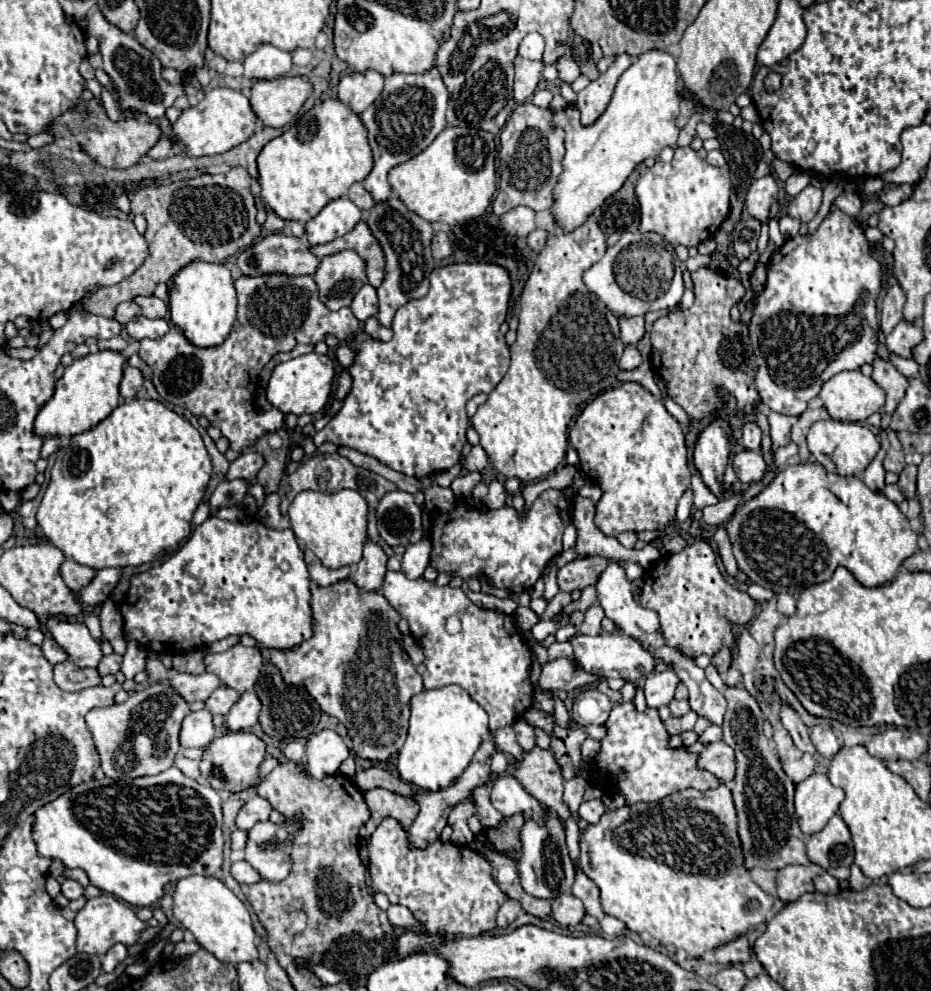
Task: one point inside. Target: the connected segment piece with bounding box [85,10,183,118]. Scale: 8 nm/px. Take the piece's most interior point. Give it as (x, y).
(136, 73)

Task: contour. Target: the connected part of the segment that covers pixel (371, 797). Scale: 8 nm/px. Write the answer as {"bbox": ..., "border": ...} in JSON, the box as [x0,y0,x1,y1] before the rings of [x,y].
{"bbox":[361,788,420,840],"border":[[[375,788],[365,792],[365,802],[371,810],[371,818],[361,826],[361,838],[369,840],[373,830],[381,824],[385,818],[393,818],[401,824],[401,828],[407,830],[417,817],[420,807],[413,799],[403,798],[395,792]]]}

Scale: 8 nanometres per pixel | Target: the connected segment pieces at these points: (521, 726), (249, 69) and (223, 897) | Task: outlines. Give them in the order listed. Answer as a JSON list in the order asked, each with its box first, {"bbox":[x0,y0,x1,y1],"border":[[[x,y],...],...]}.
[{"bbox":[515,720,537,750],"border":[[[517,720],[517,722],[515,722],[515,734],[517,734],[517,744],[519,744],[523,750],[531,750],[531,748],[537,744],[533,726],[525,724],[523,720]]]},{"bbox":[243,44,293,80],"border":[[[263,44],[251,56],[245,58],[243,66],[245,66],[245,78],[273,80],[273,78],[285,76],[291,70],[293,62],[291,62],[289,52],[269,46],[269,44]]]},{"bbox":[173,876,259,966],"border":[[[189,876],[179,880],[173,892],[173,914],[217,960],[233,966],[259,960],[259,950],[253,944],[255,930],[249,910],[221,880],[205,876]]]}]

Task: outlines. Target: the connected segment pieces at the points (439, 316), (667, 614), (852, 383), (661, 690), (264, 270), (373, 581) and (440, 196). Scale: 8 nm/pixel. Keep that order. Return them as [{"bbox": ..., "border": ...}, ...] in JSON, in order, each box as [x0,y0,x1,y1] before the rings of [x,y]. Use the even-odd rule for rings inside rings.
[{"bbox":[313,264,511,480],"border":[[[451,264],[451,266],[443,266],[443,268],[433,270],[431,286],[429,286],[427,296],[419,298],[419,300],[409,300],[405,306],[401,306],[397,310],[393,326],[391,326],[391,330],[393,330],[393,340],[391,342],[375,340],[367,332],[361,332],[361,334],[355,336],[355,340],[351,342],[351,348],[357,350],[357,356],[355,356],[355,364],[347,368],[353,376],[351,392],[347,394],[345,404],[337,412],[337,416],[323,430],[319,430],[315,434],[315,438],[313,438],[315,446],[321,446],[325,442],[333,442],[337,446],[349,446],[349,448],[355,448],[355,450],[379,460],[381,464],[389,466],[391,470],[397,470],[401,474],[407,474],[407,476],[413,476],[413,478],[419,478],[419,480],[429,476],[429,474],[435,474],[435,472],[451,470],[459,462],[463,446],[467,444],[467,438],[465,438],[465,430],[469,426],[469,418],[467,418],[467,410],[465,410],[467,402],[473,396],[477,396],[479,392],[487,392],[487,390],[495,388],[509,368],[509,348],[505,344],[505,336],[499,332],[499,328],[501,328],[501,324],[505,322],[505,316],[507,316],[509,294],[511,294],[509,274],[507,274],[505,268],[495,266],[495,264]]]},{"bbox":[641,540,757,658],"border":[[[703,540],[683,548],[679,554],[673,554],[673,556],[659,560],[651,570],[645,572],[643,580],[645,580],[645,584],[641,590],[641,606],[655,610],[659,614],[661,630],[663,630],[667,644],[679,648],[685,656],[691,656],[691,658],[697,658],[701,654],[713,656],[723,646],[731,648],[735,644],[731,628],[735,624],[747,624],[753,618],[755,608],[757,608],[755,600],[747,592],[737,590],[733,584],[729,584],[723,578],[723,574],[719,572],[717,564],[715,564],[713,548],[709,546],[709,542],[703,542]]]},{"bbox":[819,370,885,422],"border":[[[859,370],[839,372],[819,392],[823,406],[833,420],[863,422],[885,404],[885,392]]]},{"bbox":[643,670,679,710],"border":[[[665,670],[661,674],[649,674],[643,688],[647,706],[655,710],[661,706],[667,706],[673,700],[677,684],[679,684],[679,678],[673,674],[673,670]]]},{"bbox":[237,234,321,276],"border":[[[269,234],[239,252],[237,266],[247,276],[283,272],[289,276],[315,274],[321,260],[311,252],[309,244],[295,236]]]},{"bbox":[351,542,387,592],"border":[[[367,542],[363,548],[363,558],[357,564],[355,574],[351,576],[353,584],[361,590],[361,592],[379,592],[387,574],[387,556],[385,552],[375,544],[375,542]]]},{"bbox":[389,128,497,226],"border":[[[445,128],[421,154],[413,156],[411,160],[395,166],[389,172],[389,184],[399,200],[405,202],[405,206],[419,214],[427,222],[445,222],[449,226],[479,218],[487,212],[487,208],[493,202],[493,196],[497,192],[497,172],[495,172],[495,138],[489,132],[483,130],[471,130],[471,128]]]}]

